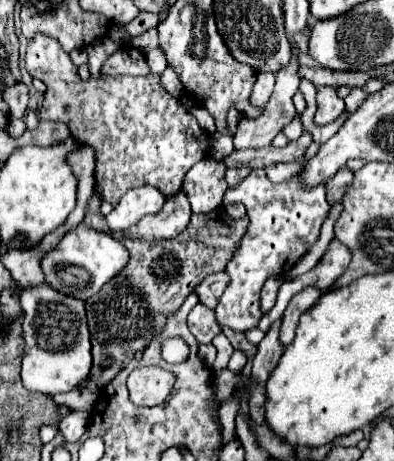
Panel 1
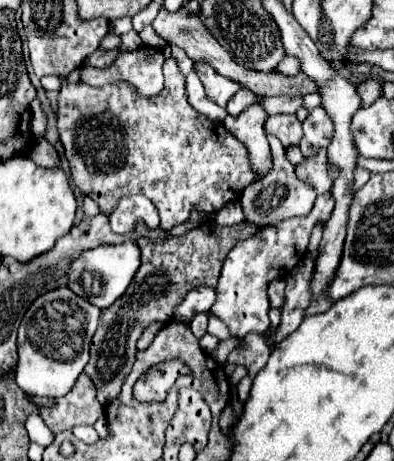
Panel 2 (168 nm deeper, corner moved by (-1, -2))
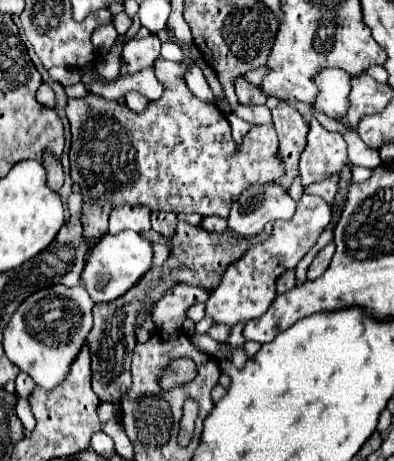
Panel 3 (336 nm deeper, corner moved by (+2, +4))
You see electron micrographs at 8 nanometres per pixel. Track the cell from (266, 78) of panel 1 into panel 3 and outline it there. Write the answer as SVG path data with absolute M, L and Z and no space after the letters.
M303 194L299 200L299 208L291 220L275 222L273 234L263 244L247 248L237 262L229 264L229 268L221 276L219 286L211 292L207 300L207 316L211 316L217 324L227 326L261 318L273 304L277 276L299 264L299 260L315 246L319 234L327 228L329 222L331 222L331 206L323 198Z

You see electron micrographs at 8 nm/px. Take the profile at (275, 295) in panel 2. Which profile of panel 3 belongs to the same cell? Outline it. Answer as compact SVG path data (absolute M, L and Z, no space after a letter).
M285 270L281 278L277 278L277 294L289 292L295 286L295 270Z

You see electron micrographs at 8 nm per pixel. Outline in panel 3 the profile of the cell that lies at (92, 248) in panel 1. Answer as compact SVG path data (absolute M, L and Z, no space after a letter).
M123 230L121 234L105 234L101 242L93 246L89 252L83 272L81 272L81 282L83 288L89 292L93 302L111 302L119 296L123 296L151 266L153 258L153 248L147 240L143 240L137 232L133 230Z

